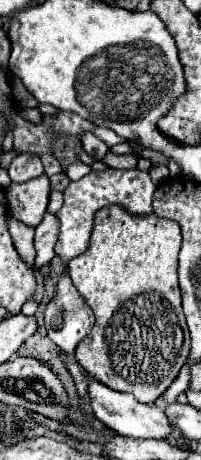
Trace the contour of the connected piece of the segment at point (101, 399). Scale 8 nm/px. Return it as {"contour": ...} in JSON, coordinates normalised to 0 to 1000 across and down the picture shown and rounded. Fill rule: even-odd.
{"contour":[[[438,820],[438,850],[448,850],[448,876],[458,876],[458,889],[468,889],[468,902],[527,928],[567,933],[587,946],[697,950],[697,954],[786,954],[786,959],[806,959],[806,954],[836,954],[836,946],[866,937],[866,924],[826,907],[816,889],[766,885],[766,880],[706,880],[647,854],[567,850],[567,846],[488,833],[458,820]]]}

